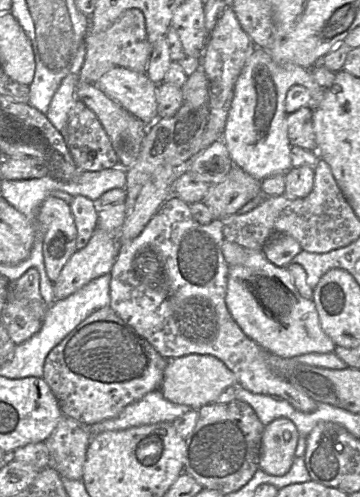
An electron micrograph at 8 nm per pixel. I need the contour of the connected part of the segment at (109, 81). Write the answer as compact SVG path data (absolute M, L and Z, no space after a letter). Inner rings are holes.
M115 67L99 78L97 86L145 124L152 124L159 118L157 86L145 73Z

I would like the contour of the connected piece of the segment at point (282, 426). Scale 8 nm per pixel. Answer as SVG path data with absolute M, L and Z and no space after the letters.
M278 418L265 426L260 468L273 476L283 476L288 473L295 458L298 439L297 427L288 418Z

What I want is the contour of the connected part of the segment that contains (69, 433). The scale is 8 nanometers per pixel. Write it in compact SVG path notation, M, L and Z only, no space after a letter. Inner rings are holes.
M63 414L52 434L44 441L50 455L47 467L55 469L62 478L81 480L90 441L90 425Z

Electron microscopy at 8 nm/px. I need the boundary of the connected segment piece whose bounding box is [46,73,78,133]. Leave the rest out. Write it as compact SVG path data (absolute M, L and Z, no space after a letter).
M70 73L66 76L52 97L46 117L61 133L66 130L70 111L77 100L76 88L78 75Z

